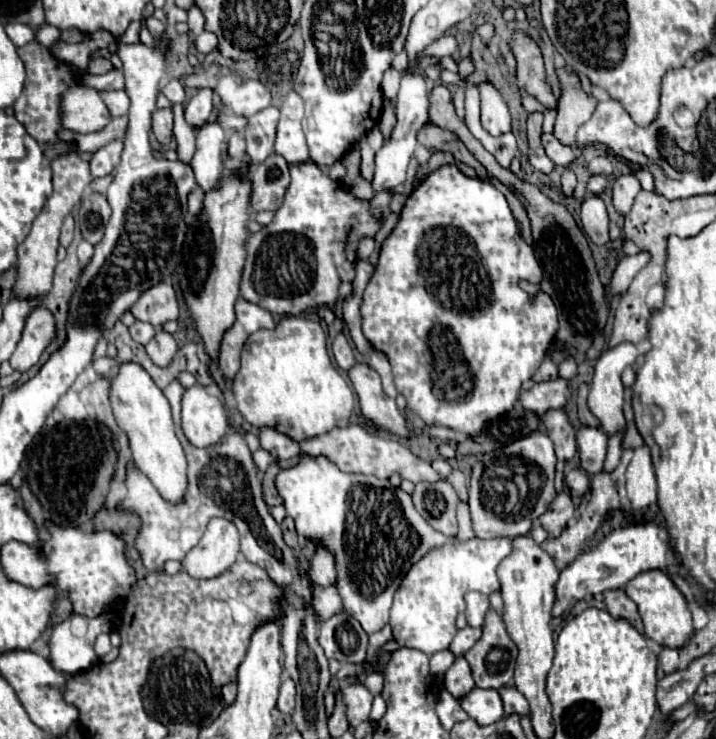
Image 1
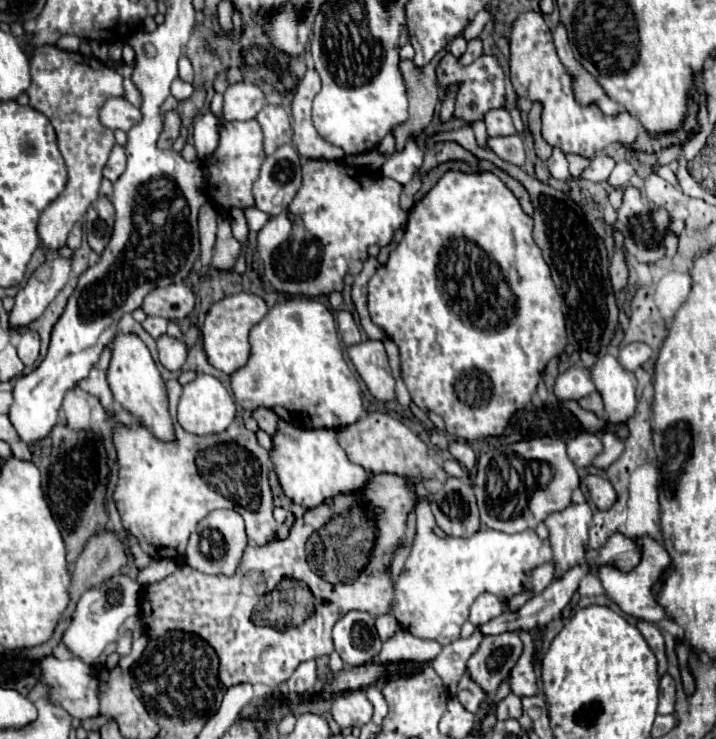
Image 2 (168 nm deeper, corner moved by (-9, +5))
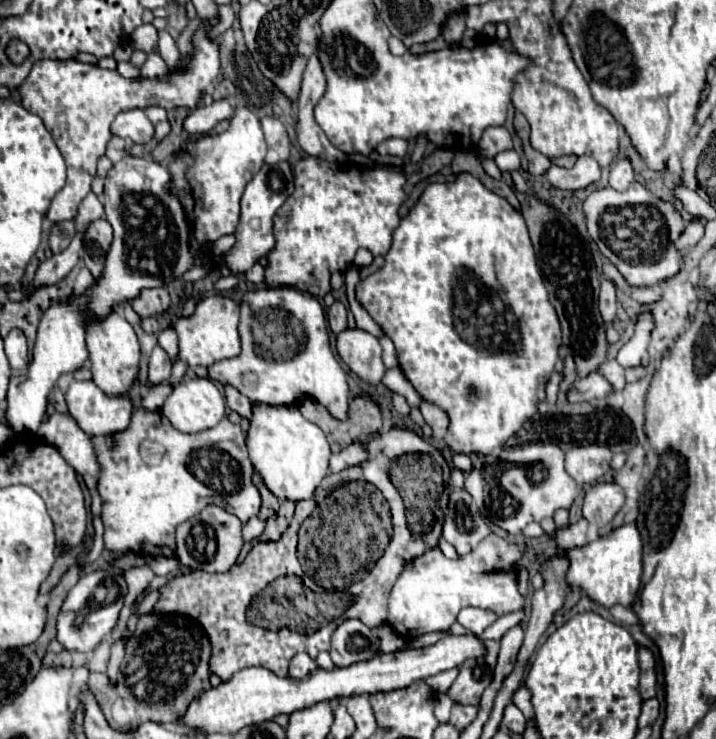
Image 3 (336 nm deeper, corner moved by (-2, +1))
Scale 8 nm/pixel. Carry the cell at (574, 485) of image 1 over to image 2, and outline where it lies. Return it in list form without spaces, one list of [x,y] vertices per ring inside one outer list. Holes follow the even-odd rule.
[[[588,476],[586,484],[590,490],[590,500],[596,504],[596,508],[610,510],[612,504],[616,502],[616,490],[612,488],[610,480],[602,476]]]

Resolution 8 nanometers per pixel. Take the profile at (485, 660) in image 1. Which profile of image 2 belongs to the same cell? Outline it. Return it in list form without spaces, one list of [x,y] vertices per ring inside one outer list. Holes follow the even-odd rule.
[[[516,632],[486,636],[478,652],[468,660],[468,674],[488,696],[492,696],[496,686],[510,674],[520,654],[522,640]]]

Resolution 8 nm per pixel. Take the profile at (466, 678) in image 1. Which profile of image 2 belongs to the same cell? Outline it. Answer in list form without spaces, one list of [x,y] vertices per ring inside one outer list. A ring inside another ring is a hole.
[[[464,674],[462,680],[460,680],[460,684],[458,684],[458,694],[456,694],[456,698],[460,700],[460,704],[462,704],[468,712],[476,714],[476,712],[480,710],[482,702],[486,700],[486,694],[484,694],[484,690],[480,690],[480,686],[476,686],[476,682],[472,682],[472,678],[470,678],[468,674]]]

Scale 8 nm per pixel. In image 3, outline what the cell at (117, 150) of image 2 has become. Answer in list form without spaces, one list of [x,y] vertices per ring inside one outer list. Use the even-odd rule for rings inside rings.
[[[107,156],[99,158],[99,172],[97,172],[97,178],[95,178],[95,188],[93,188],[95,194],[103,194],[103,182],[105,182],[105,176],[107,176],[111,166],[113,164],[111,164],[111,160]]]

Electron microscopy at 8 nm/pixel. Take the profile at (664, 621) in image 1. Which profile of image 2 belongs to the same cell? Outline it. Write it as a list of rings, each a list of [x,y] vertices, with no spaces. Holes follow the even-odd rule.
[[[646,534],[634,538],[634,542],[640,542],[640,552],[642,552],[640,564],[636,568],[632,568],[630,572],[622,572],[614,566],[604,564],[598,568],[598,578],[600,578],[606,594],[620,606],[622,612],[636,616],[640,620],[646,620],[646,622],[658,622],[658,620],[666,618],[666,614],[664,614],[664,608],[656,602],[652,588],[658,584],[660,574],[664,574],[666,568],[670,566],[670,558],[668,558],[668,552],[664,550],[664,546]]]

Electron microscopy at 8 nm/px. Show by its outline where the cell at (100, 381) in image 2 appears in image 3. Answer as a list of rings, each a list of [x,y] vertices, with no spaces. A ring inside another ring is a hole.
[[[71,380],[65,394],[71,416],[89,436],[121,432],[131,418],[131,400],[127,396],[105,396],[91,380]]]

